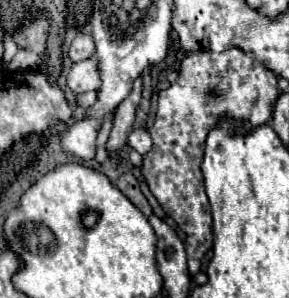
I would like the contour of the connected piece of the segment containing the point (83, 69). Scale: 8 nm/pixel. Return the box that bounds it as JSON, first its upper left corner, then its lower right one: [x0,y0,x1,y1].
[68,57,100,95]

